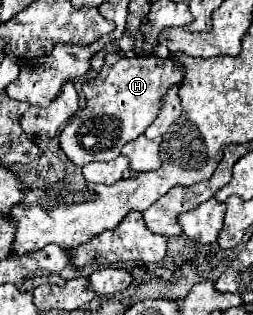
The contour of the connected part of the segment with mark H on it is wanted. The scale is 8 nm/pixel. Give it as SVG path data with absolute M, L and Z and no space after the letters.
M115 52L107 54L101 72L83 84L87 104L63 128L59 136L61 150L77 166L115 160L127 142L141 136L143 130L153 124L161 112L163 96L171 86L181 84L181 80L183 70L173 60L163 60L159 56L123 58Z

